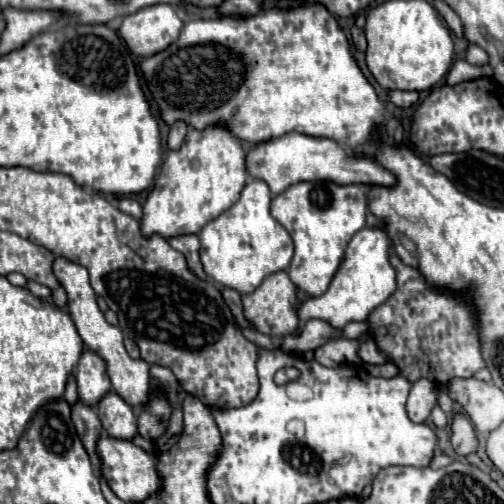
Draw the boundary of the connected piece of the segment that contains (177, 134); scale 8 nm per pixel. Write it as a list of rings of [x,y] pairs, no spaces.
[[[178,120],[176,124],[172,124],[170,134],[168,134],[168,148],[178,150],[178,148],[180,148],[180,144],[184,142],[186,130],[188,130],[188,124],[184,124],[184,122],[180,122],[180,120]]]

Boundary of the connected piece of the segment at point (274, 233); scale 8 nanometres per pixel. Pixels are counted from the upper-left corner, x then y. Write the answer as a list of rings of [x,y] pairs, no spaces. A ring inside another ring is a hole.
[[[252,180],[240,194],[240,200],[222,216],[208,222],[200,236],[200,260],[204,272],[218,284],[234,288],[240,294],[254,292],[260,282],[280,270],[286,270],[292,262],[294,244],[290,234],[270,214],[272,192],[264,180]]]

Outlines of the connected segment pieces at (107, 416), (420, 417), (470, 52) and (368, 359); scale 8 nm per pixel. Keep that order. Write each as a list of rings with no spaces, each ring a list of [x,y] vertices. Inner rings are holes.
[[[116,392],[106,394],[98,402],[96,412],[98,412],[98,416],[102,420],[102,428],[106,430],[108,436],[118,438],[118,440],[132,440],[138,434],[134,408],[128,406]]]
[[[420,378],[412,384],[410,388],[410,396],[408,396],[408,416],[414,422],[428,422],[428,416],[436,404],[436,396],[438,396],[438,386],[432,384],[432,380],[428,378]]]
[[[470,44],[466,52],[466,60],[478,66],[488,63],[487,53],[477,45]]]
[[[374,340],[362,342],[362,346],[360,346],[360,358],[362,358],[366,364],[384,364],[384,362],[388,362],[388,356],[384,356],[384,354],[378,350],[378,346],[376,346]]]

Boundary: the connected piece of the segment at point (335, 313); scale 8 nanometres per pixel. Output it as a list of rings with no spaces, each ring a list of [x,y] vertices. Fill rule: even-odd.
[[[364,226],[356,232],[330,288],[322,296],[310,298],[300,306],[300,322],[304,324],[306,320],[320,318],[336,328],[344,328],[348,322],[364,322],[368,314],[396,290],[396,272],[390,264],[390,252],[392,242],[384,226]]]

